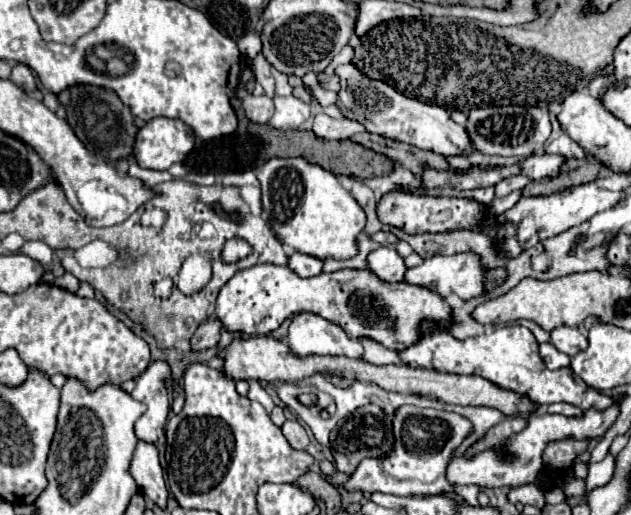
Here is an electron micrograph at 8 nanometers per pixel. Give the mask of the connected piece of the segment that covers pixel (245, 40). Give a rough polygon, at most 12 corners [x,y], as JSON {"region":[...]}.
{"region":[[252,28],[238,40],[242,54],[250,58],[262,48],[260,32]]}

